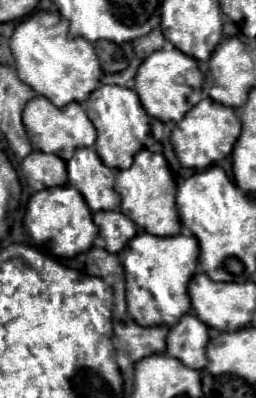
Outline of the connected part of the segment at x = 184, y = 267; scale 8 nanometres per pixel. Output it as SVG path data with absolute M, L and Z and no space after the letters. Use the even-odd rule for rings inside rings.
M139 233L137 237L129 241L129 245L123 251L123 267L125 267L125 273L131 273L131 277L135 277L139 285L143 285L143 289L127 289L127 279L125 279L126 302L127 297L155 297L155 325L173 327L175 321L179 321L179 317L191 309L191 301L187 295L187 283L195 275L197 259L199 259L199 243L195 241L195 237L187 237L187 235L155 237L149 233Z

